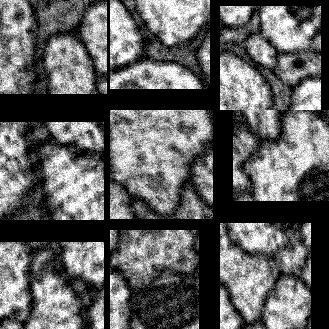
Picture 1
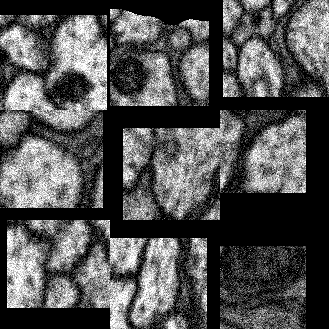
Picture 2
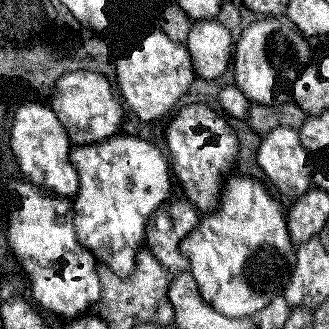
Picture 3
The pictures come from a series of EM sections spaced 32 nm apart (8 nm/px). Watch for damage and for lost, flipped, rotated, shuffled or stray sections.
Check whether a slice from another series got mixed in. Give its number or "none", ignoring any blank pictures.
none

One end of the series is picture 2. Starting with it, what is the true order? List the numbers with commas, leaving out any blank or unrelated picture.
2, 1, 3

